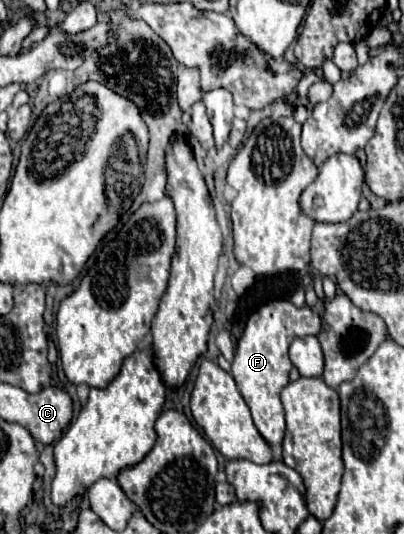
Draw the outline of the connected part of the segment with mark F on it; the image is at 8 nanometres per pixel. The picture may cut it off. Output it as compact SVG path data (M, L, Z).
M272 301L250 315L244 333L238 341L238 349L232 361L232 377L252 411L252 421L258 433L268 441L272 449L280 449L284 437L284 409L280 403L280 391L288 383L288 373L292 369L288 347L296 337L318 335L322 329L322 319L310 309L296 309L290 301Z

